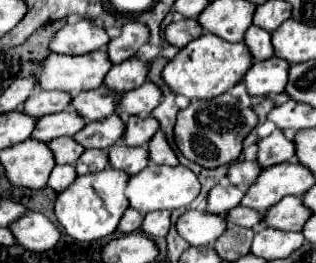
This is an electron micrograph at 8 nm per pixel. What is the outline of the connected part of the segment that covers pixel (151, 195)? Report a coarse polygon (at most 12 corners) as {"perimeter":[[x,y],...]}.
{"perimeter":[[149,164],[129,178],[141,214],[177,210],[201,184],[189,168]]}

